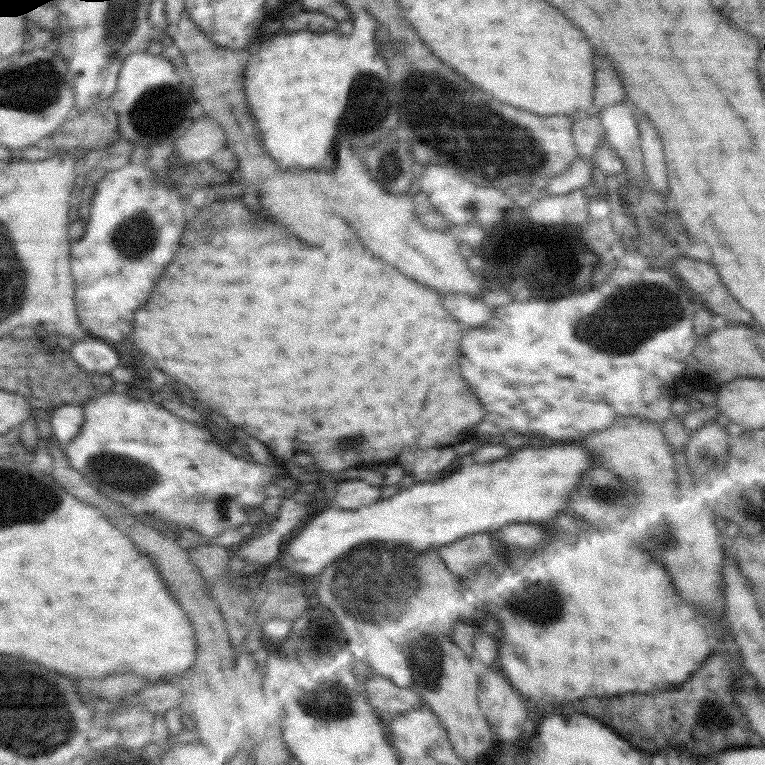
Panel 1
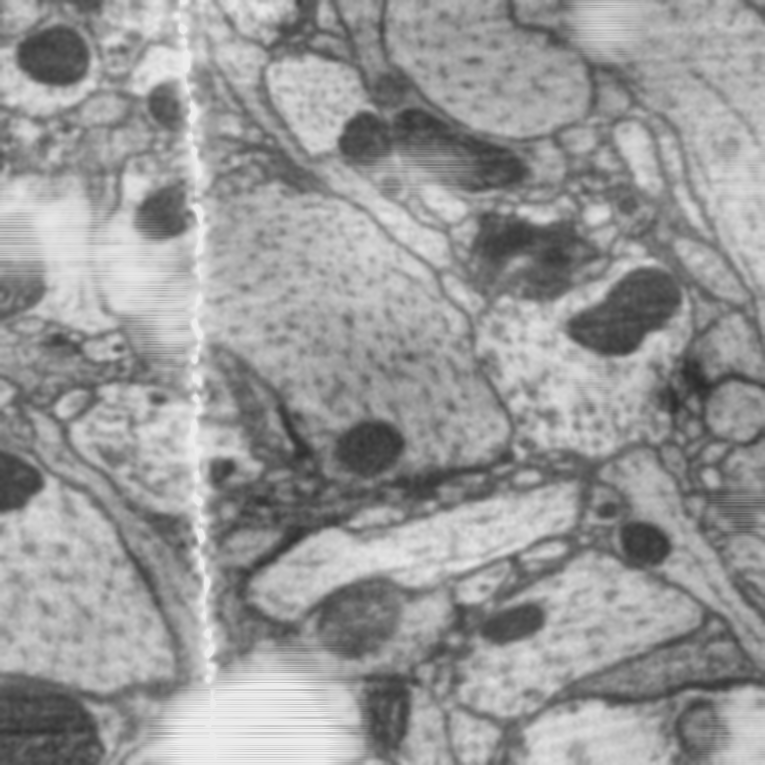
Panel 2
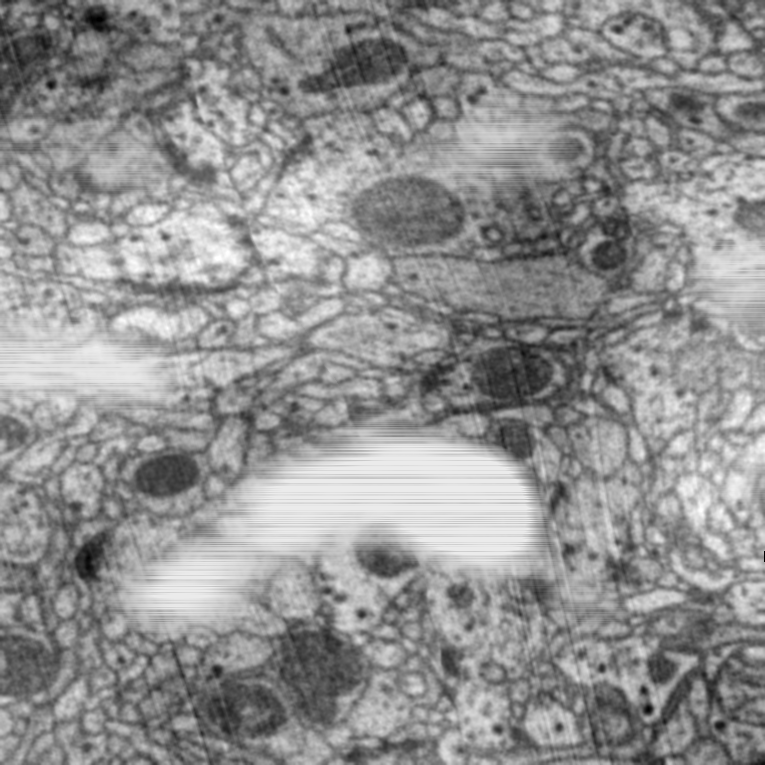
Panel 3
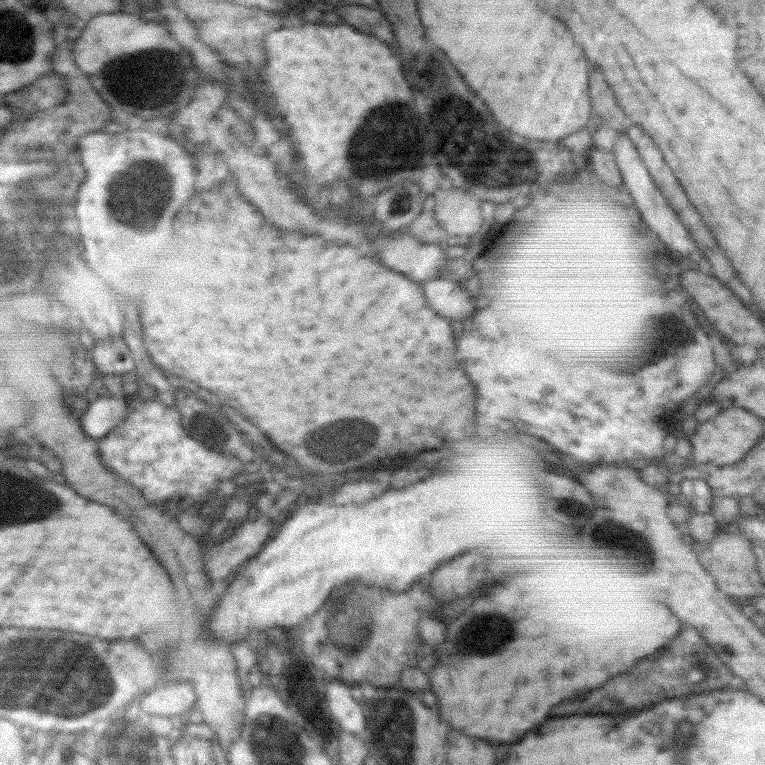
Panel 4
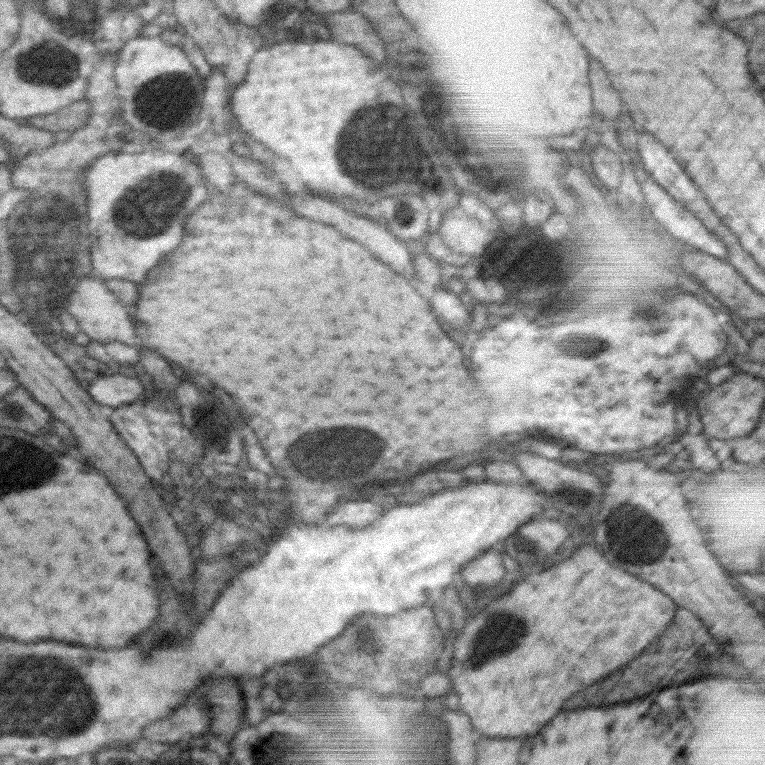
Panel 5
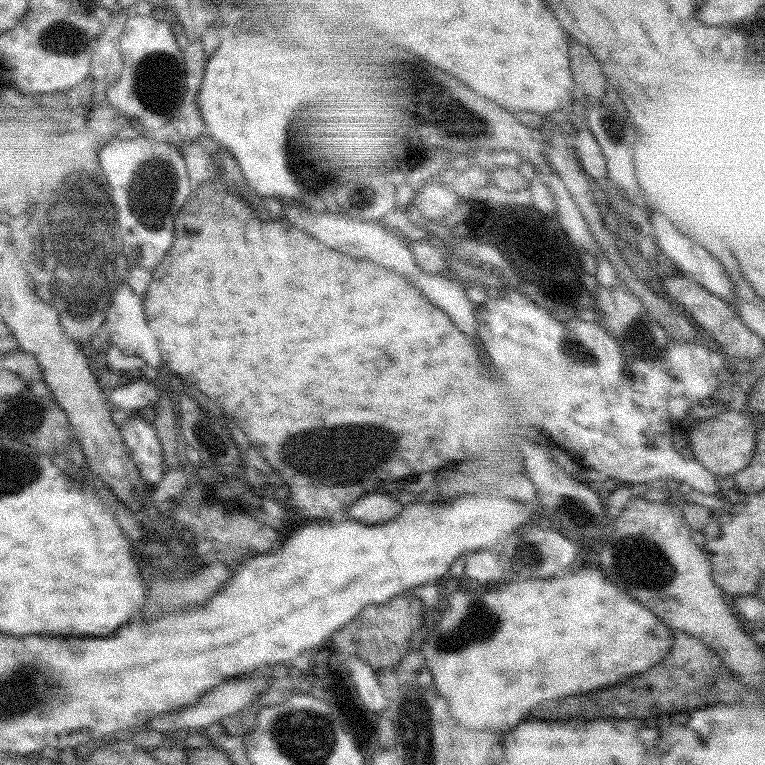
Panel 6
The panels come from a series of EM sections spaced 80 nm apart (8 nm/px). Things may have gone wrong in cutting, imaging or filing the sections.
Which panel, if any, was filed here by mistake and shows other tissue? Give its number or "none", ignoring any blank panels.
3

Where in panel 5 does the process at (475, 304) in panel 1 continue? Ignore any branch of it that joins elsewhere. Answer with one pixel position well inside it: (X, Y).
(447, 307)

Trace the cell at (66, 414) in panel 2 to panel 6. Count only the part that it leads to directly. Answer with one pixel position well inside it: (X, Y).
(142, 393)

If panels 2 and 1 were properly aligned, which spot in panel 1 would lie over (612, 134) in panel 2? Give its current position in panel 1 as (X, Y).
(606, 129)

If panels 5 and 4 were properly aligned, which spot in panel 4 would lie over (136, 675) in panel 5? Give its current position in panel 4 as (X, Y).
(141, 657)

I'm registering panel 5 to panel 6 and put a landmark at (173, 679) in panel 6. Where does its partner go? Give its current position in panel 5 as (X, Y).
(163, 694)

